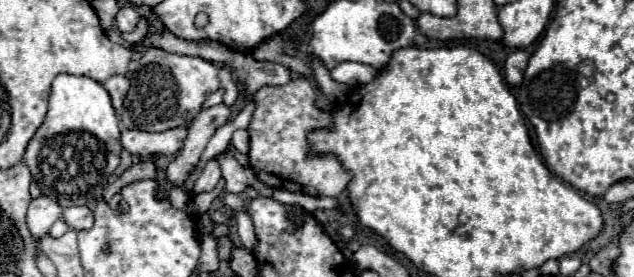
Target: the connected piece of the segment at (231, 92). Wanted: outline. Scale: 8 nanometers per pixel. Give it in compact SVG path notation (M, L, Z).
M222 65L220 71L218 71L218 77L220 77L220 83L222 83L224 91L226 91L224 103L226 103L226 105L232 105L232 103L236 101L236 97L238 97L238 87L236 87L232 75L230 75L230 69L228 69L226 65Z

